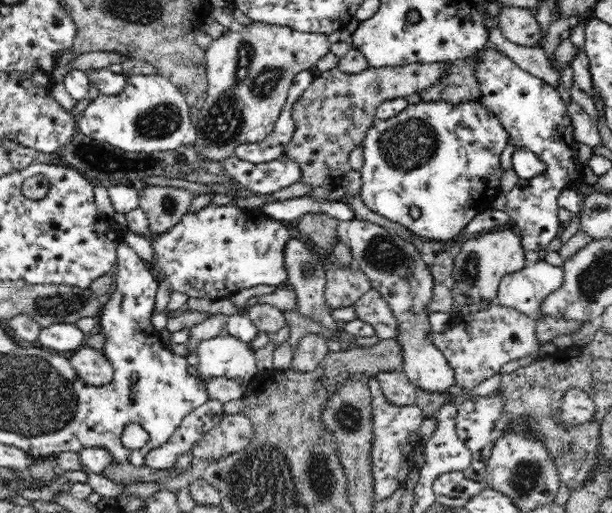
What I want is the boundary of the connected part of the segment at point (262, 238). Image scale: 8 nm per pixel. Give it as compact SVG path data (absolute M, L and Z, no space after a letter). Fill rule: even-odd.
M210 204L194 212L188 211L171 230L156 235L149 231L147 215L141 207L131 210L125 216L126 230L131 230L139 236L142 234L151 241L157 265L175 292L187 294L191 298L215 300L231 297L243 288L251 288L251 286L259 286L259 284L286 286L287 271L283 250L294 232L290 232L280 221L265 215L261 209L247 210L235 205L215 206Z

